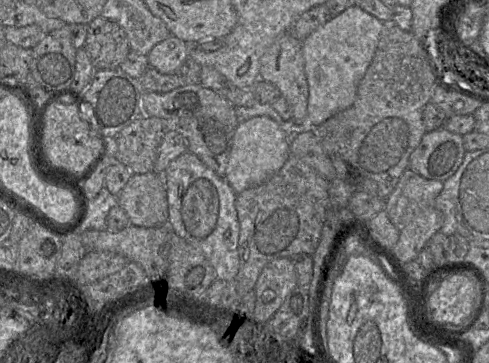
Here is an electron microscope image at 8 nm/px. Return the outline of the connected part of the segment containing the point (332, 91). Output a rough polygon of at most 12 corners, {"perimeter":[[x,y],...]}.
{"perimeter":[[354,5],[302,41],[311,128],[354,104],[382,24]]}

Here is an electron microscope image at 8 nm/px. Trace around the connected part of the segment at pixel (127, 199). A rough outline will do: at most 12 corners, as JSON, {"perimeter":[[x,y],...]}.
{"perimeter":[[132,174],[117,195],[131,225],[166,226],[163,176]]}

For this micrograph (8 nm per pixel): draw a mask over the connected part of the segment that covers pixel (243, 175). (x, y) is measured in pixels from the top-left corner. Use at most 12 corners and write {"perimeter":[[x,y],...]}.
{"perimeter":[[268,116],[238,124],[224,179],[236,194],[268,181],[289,141]]}

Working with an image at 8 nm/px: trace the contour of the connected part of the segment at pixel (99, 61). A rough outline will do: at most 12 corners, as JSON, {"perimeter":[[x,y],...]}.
{"perimeter":[[102,16],[87,25],[95,70],[119,68],[131,51],[125,31]]}

